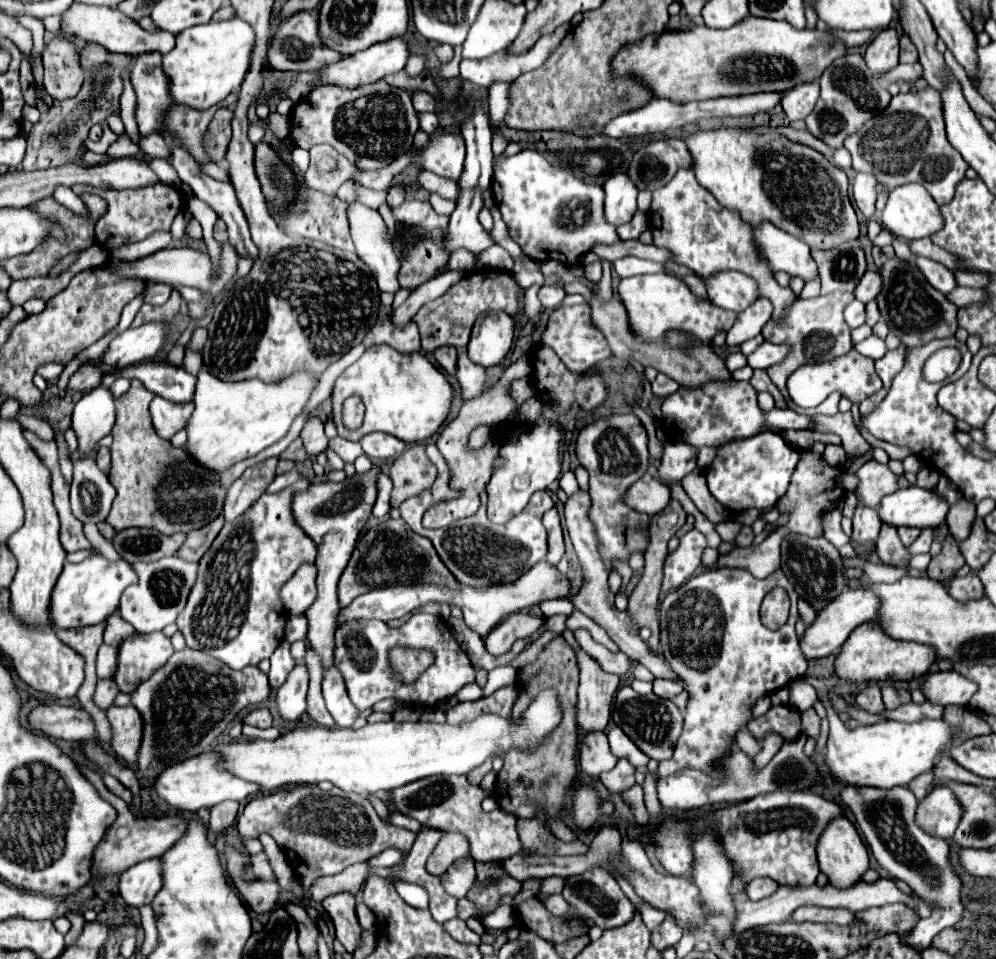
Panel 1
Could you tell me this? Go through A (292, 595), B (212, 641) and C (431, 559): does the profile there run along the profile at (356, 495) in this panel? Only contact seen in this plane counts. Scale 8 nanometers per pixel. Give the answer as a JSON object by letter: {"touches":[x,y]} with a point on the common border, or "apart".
{"A":{"touches":[316,588]},"B":{"touches":[297,523]},"C":{"touches":[345,567]}}

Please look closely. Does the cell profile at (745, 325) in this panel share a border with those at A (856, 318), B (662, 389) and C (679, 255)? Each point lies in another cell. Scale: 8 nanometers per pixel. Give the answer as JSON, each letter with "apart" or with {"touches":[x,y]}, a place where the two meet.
{"A":"apart","B":"apart","C":{"touches":[771,304]}}

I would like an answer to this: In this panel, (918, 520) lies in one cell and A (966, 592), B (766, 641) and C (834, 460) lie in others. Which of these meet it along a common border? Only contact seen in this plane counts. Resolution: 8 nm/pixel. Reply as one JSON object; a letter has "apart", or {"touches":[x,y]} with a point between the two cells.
{"A":"apart","B":"apart","C":"apart"}

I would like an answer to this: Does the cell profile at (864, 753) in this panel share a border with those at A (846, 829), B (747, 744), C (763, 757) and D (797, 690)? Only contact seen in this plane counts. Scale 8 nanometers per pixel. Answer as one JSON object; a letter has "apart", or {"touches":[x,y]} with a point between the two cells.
{"A":"apart","B":"apart","C":"apart","D":{"touches":[812,687]}}

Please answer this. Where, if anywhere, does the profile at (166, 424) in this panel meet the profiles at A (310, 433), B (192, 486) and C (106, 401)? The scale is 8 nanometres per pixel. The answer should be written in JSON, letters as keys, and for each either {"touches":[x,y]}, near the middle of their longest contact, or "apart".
{"A":"apart","B":{"touches":[152,422]},"C":"apart"}

